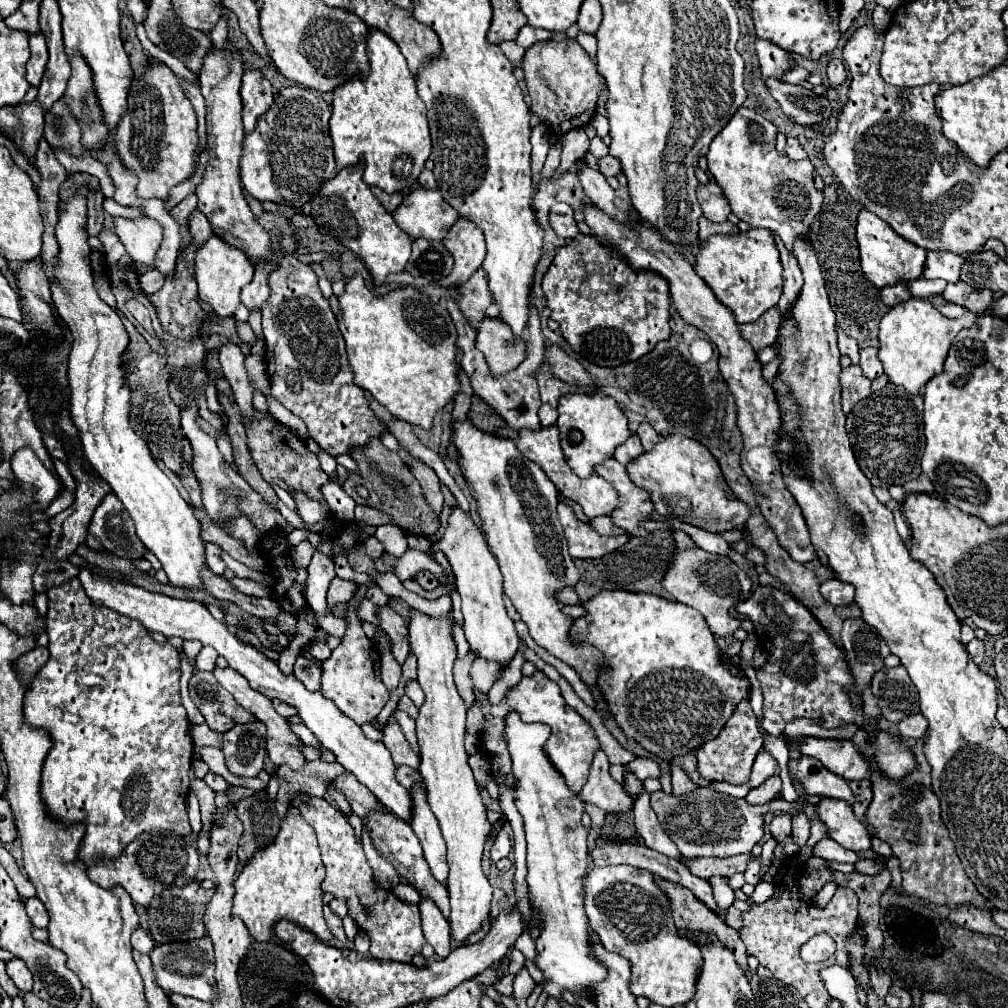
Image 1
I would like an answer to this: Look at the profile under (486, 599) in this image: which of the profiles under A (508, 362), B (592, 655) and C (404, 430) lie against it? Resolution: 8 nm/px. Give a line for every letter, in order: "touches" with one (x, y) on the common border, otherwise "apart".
A: apart
B: touches (497, 563)
C: touches (461, 508)

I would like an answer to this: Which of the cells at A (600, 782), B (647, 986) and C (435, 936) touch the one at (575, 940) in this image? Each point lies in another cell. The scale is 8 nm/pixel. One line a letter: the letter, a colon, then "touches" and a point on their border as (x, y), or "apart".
A: touches (581, 799)
B: touches (583, 900)
C: apart

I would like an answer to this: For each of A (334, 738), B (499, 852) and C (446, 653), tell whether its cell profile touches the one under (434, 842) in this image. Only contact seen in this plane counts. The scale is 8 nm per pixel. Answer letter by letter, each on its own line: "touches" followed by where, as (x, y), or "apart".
A: touches (412, 805)
B: apart
C: touches (441, 833)

